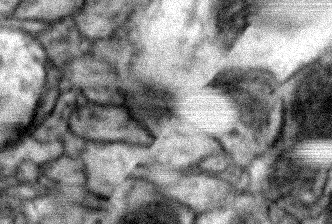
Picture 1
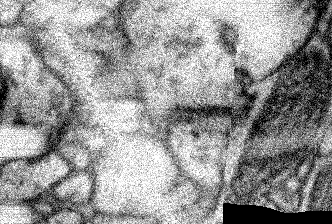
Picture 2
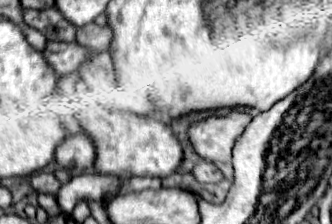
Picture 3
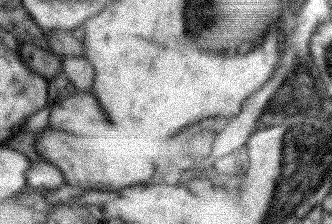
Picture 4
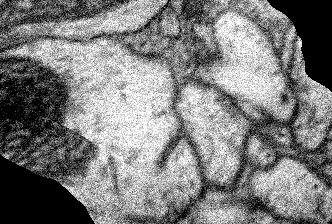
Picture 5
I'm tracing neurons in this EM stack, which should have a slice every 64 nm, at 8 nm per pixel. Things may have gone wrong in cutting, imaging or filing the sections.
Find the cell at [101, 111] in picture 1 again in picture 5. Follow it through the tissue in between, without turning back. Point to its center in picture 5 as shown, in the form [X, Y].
[181, 176]

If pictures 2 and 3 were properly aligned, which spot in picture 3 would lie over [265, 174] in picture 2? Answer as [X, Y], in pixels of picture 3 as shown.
[282, 207]

